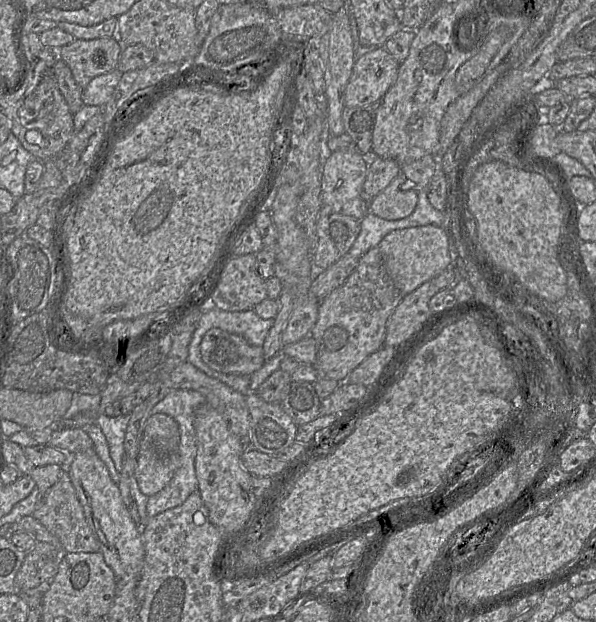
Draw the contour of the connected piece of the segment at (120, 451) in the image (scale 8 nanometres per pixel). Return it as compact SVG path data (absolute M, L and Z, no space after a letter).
M104 413L98 414L95 419L95 423L100 427L106 437L110 456L119 473L121 472L124 455L124 440L129 419L129 415L110 417Z

